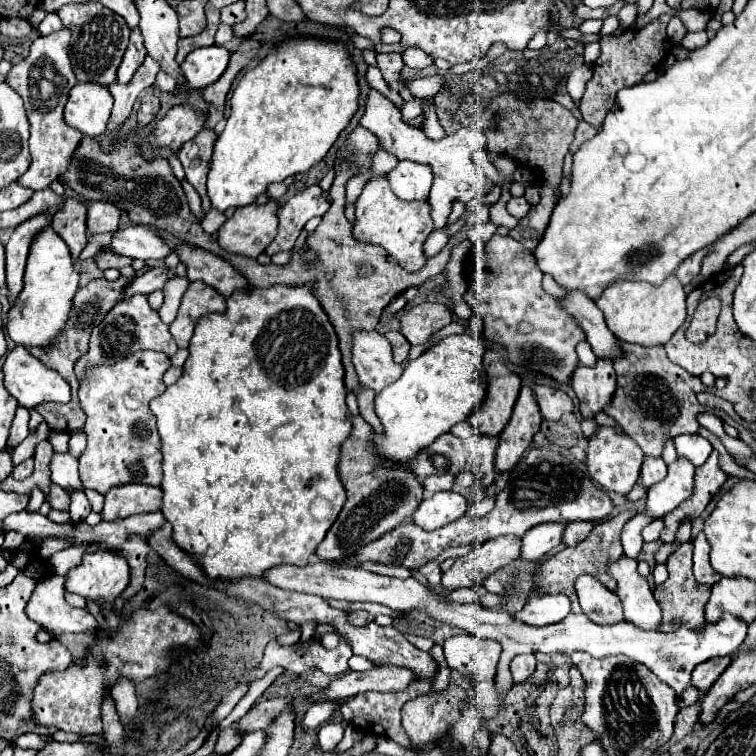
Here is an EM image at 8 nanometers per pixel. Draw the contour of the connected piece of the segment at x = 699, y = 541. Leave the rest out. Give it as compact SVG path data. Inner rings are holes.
M699 533L693 541L693 573L695 573L695 579L699 583L705 583L705 585L713 585L721 579L719 573L715 573L715 569L711 567L709 563L709 541L705 537L705 533Z

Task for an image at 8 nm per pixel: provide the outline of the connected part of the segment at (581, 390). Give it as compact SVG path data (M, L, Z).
M609 357L597 359L593 367L577 365L571 385L581 401L579 411L583 417L595 417L595 413L603 411L603 407L611 401L611 395L615 393L615 369L613 361Z

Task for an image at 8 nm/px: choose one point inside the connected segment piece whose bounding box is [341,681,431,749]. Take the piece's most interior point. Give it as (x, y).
(381, 712)

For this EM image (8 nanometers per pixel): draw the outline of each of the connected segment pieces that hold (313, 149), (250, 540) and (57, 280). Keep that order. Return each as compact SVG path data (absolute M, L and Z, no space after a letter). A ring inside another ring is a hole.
M293 39L273 49L273 53L267 55L255 69L243 75L231 95L231 115L215 143L209 165L207 195L211 199L211 207L225 213L229 207L237 209L255 203L259 195L267 193L271 183L285 181L289 175L303 173L319 163L355 115L357 97L359 87L355 67L343 45L317 39Z
M315 281L307 285L273 285L267 289L249 287L239 289L227 299L225 313L207 313L197 325L195 333L189 341L189 357L183 365L183 373L177 383L169 385L163 395L151 401L151 411L157 417L157 429L163 445L163 515L173 525L175 543L187 553L195 553L203 563L209 577L261 577L265 569L281 563L291 565L307 565L309 557L315 553L317 545L327 535L329 527L337 519L347 491L343 489L343 481L339 481L339 449L343 441L351 437L351 415L345 403L345 369L341 363L339 337L335 327L331 325L325 309L319 305L319 299L313 293ZM315 497L325 497L333 503L333 515L327 521L315 521L309 513L309 505Z
M43 229L35 243L31 245L31 253L25 269L25 287L15 299L15 305L7 311L7 335L15 345L21 347L51 347L57 333L61 333L67 325L67 317L73 309L73 297L79 287L79 273L75 271L73 257L65 245L65 241L53 231Z

